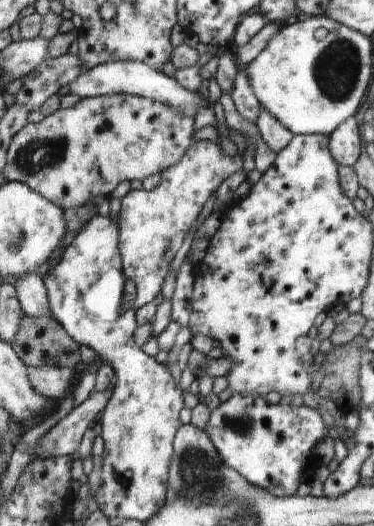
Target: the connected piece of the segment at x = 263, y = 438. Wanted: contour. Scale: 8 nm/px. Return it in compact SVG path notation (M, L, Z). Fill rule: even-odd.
M233 394L225 402L221 402L217 408L212 409L209 415L209 421L205 426L211 441L218 449L219 455L223 458L223 463L230 466L231 469L238 470L251 485L259 486L261 489L271 493L275 497L295 496L299 483L303 477L313 473L317 467L319 459L313 453L315 445L325 437L325 423L321 415L305 406L295 407L291 403L287 405L267 402L262 395L239 395Z

